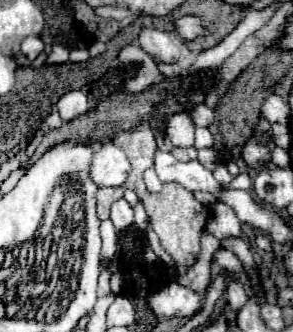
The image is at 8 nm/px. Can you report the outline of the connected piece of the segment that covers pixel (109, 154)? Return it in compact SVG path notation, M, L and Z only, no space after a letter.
M109 141L95 149L89 165L89 177L93 179L93 183L97 183L99 187L117 187L125 183L127 175L129 161L119 147Z

